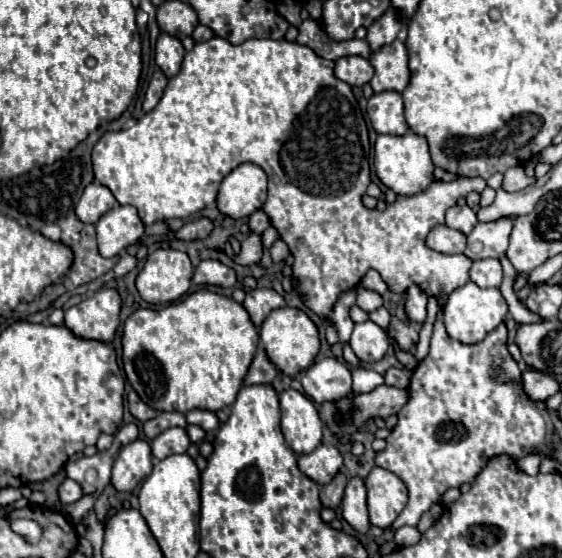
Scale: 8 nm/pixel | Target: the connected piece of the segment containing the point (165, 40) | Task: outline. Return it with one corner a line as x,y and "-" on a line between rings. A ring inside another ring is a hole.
160,34
156,44
156,64
166,74
166,78
172,78
174,74
178,74
182,58
184,58
184,48
180,40
168,34

